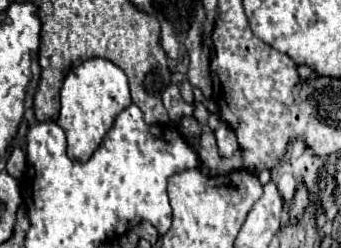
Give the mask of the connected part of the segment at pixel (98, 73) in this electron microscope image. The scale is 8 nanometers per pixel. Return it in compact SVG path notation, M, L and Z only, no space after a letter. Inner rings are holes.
M90 58L80 66L72 68L66 74L60 90L60 116L56 120L66 134L66 144L68 144L66 154L70 156L70 160L86 162L100 146L106 132L112 128L116 116L130 104L132 100L128 90L128 78L110 60Z

